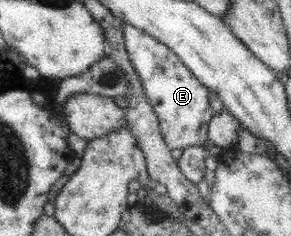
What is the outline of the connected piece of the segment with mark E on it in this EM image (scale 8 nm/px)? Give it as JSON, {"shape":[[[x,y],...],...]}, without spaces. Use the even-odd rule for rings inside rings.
{"shape":[[[126,22],[124,27],[129,60],[143,84],[145,99],[153,107],[159,120],[163,141],[171,150],[185,150],[191,146],[204,147],[208,140],[207,125],[215,115],[209,102],[210,91],[165,43],[153,38],[140,27]]]}

